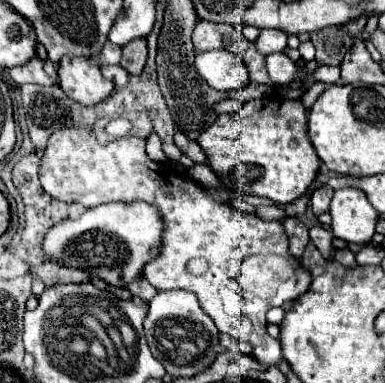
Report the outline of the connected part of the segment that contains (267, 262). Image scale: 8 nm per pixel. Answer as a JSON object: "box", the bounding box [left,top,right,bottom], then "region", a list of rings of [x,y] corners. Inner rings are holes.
{"box":[39,126,311,366],"region":[[[65,126],[53,132],[47,140],[45,154],[39,166],[39,180],[43,190],[69,204],[81,204],[83,208],[95,208],[107,202],[147,202],[155,206],[163,220],[163,236],[157,258],[147,262],[143,276],[157,290],[187,290],[197,294],[205,314],[213,318],[215,326],[231,338],[249,342],[253,346],[253,358],[263,366],[277,366],[281,360],[279,340],[267,334],[267,310],[273,306],[287,306],[299,298],[311,284],[311,276],[301,268],[299,260],[287,250],[287,236],[281,222],[265,222],[257,214],[245,214],[235,210],[227,202],[219,202],[211,192],[195,184],[187,174],[181,174],[169,164],[153,162],[145,152],[145,138],[125,136],[109,144],[101,144],[95,130],[89,126]]]}

